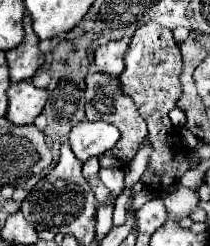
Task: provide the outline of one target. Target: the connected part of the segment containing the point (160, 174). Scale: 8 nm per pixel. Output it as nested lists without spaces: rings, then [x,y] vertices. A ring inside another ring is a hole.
[[[145,23],[143,27],[139,27],[129,43],[129,51],[125,55],[125,71],[121,73],[119,81],[121,81],[121,91],[135,101],[141,117],[149,125],[153,153],[149,157],[145,173],[141,175],[141,183],[157,197],[161,197],[169,187],[177,185],[183,173],[189,169],[187,163],[189,149],[185,149],[181,135],[167,117],[167,113],[175,107],[177,99],[181,97],[179,73],[181,73],[181,51],[173,39],[173,33],[157,23]]]

